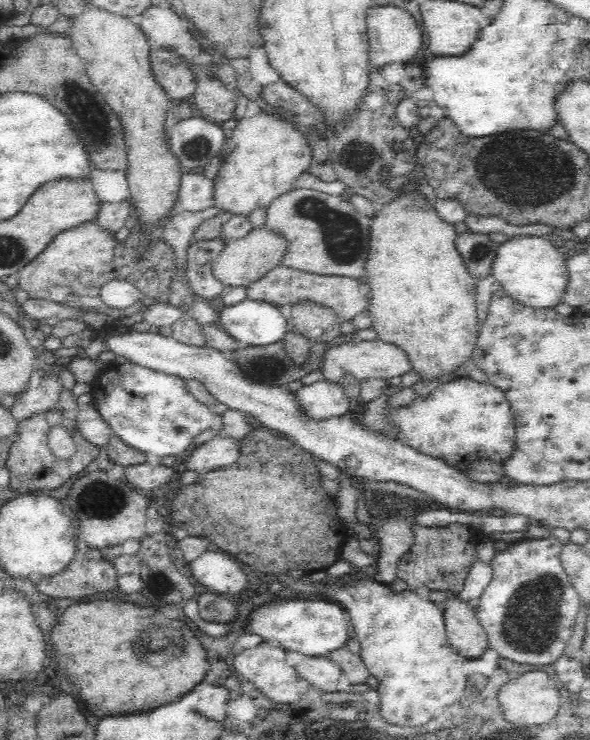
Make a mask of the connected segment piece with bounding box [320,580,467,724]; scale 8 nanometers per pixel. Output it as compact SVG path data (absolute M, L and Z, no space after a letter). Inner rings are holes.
M362 580L346 585L326 586L322 598L338 600L347 610L348 619L354 628L354 635L361 644L361 659L368 667L370 674L380 681L379 698L382 699L384 714L398 724L412 722L422 724L432 718L444 706L450 706L454 700L462 696L467 679L462 672L464 660L455 654L446 634L445 608L432 600L421 598L413 590L392 592L386 583L378 580Z

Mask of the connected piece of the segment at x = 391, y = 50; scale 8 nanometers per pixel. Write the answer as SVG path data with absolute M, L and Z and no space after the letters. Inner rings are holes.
M373 4L366 11L365 21L367 22L366 33L369 44L368 60L373 62L376 67L381 67L391 62L408 63L416 58L420 48L424 46L424 29L416 22L416 18L404 8L390 6L389 4L382 6Z

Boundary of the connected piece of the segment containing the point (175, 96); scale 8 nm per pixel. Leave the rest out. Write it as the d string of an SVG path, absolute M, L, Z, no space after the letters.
M153 47L150 54L156 80L170 103L187 101L195 89L194 77L185 64L171 52Z

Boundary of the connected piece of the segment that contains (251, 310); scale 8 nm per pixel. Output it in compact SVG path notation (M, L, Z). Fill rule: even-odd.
M247 299L222 310L221 327L248 347L275 344L290 332L289 318L280 307L266 300Z

